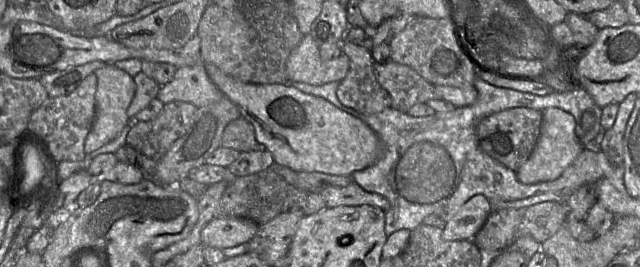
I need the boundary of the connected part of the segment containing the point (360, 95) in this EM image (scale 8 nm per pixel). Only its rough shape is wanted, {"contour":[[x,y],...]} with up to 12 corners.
{"contour":[[344,41],[339,101],[365,115],[391,107],[370,50]]}

